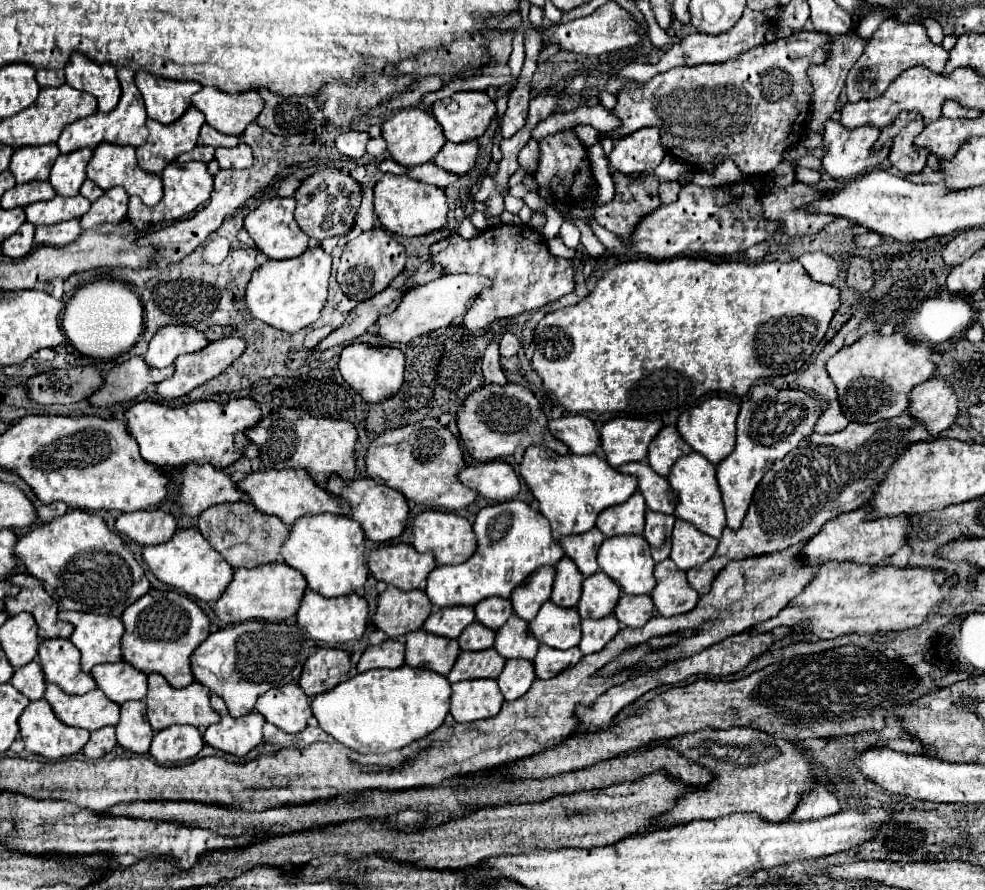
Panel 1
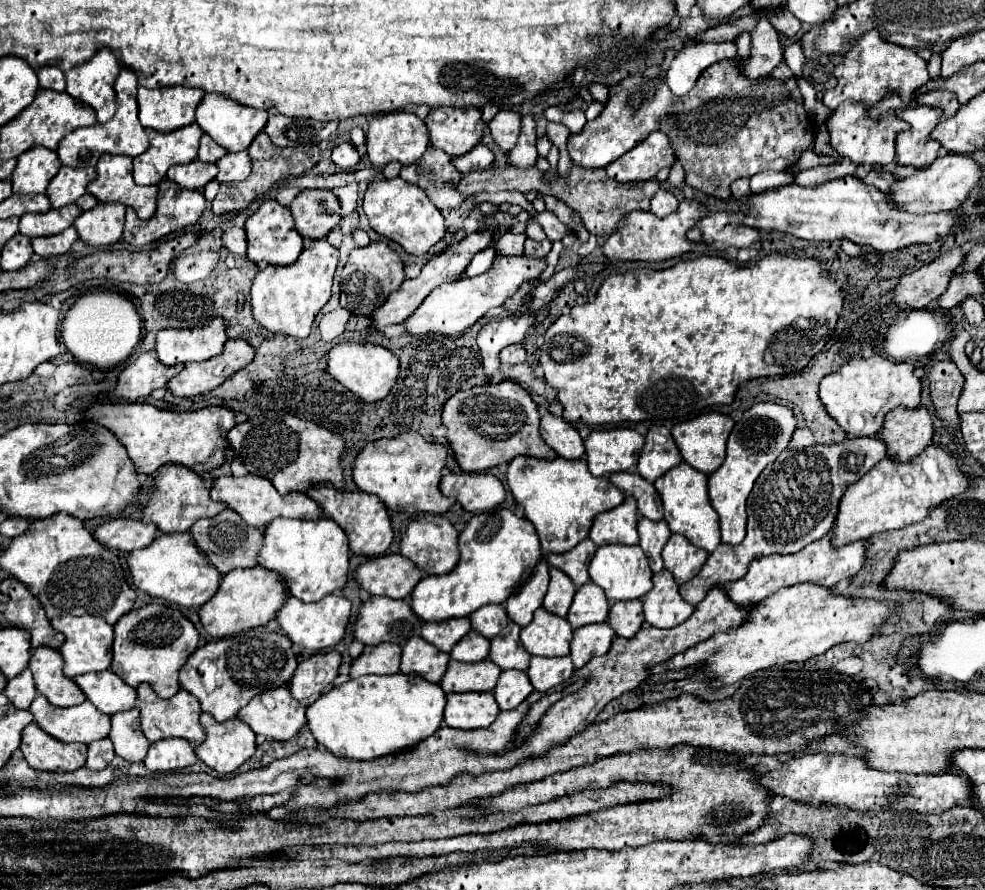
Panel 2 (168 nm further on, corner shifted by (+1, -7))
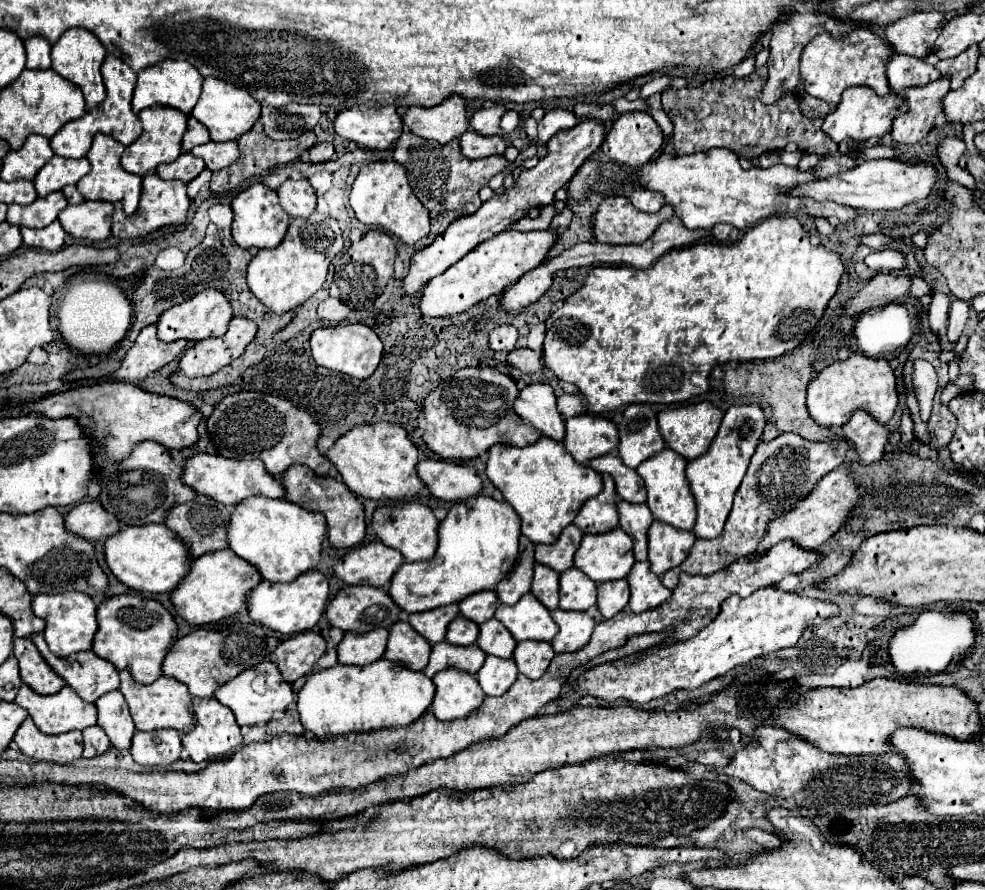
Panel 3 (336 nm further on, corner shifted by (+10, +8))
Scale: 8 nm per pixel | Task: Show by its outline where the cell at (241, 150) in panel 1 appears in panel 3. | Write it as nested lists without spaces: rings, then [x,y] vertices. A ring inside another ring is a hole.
[[[232,140],[232,142],[208,142],[204,146],[196,146],[192,148],[192,154],[200,156],[206,162],[206,168],[222,170],[238,160],[240,150],[238,142]]]

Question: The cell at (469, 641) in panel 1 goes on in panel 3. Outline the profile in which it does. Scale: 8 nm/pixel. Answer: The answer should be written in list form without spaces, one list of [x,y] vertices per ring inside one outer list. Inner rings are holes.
[[[458,616],[456,620],[452,620],[452,624],[448,626],[448,634],[446,634],[446,642],[456,644],[456,646],[470,646],[474,644],[478,638],[478,624]]]

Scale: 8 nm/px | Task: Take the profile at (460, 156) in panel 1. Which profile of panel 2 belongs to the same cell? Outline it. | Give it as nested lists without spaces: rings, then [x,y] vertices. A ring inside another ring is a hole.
[[[479,143],[477,147],[473,147],[473,151],[453,159],[455,167],[461,171],[461,173],[471,173],[471,171],[485,171],[493,165],[495,161],[495,155],[491,153],[491,149],[483,143]]]

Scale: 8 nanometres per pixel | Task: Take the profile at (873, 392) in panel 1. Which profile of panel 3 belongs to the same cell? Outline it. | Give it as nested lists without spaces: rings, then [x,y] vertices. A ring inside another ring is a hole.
[[[852,354],[848,360],[834,362],[816,374],[808,384],[808,412],[822,426],[844,426],[852,412],[868,410],[878,422],[888,424],[898,408],[898,384],[894,368],[884,358]]]

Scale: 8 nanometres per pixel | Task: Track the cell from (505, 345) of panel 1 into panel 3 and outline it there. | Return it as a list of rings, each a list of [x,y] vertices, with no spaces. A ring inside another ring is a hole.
[[[498,326],[490,332],[490,348],[496,352],[514,350],[516,340],[518,340],[518,332],[514,326]]]

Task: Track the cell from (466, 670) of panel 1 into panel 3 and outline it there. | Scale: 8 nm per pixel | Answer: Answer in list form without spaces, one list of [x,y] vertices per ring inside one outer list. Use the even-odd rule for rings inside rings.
[[[440,642],[432,646],[432,654],[430,654],[430,662],[424,668],[424,674],[434,678],[434,674],[448,670],[448,668],[456,668],[456,670],[464,670],[468,674],[476,674],[480,670],[480,666],[484,664],[486,654],[476,646],[452,646],[448,642]]]

